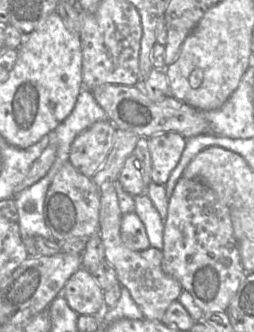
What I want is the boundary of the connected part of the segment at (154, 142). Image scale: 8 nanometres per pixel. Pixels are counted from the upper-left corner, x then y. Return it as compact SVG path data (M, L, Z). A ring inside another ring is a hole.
M173 131L155 134L148 138L151 154L153 183L165 185L178 164L186 145L186 138Z

